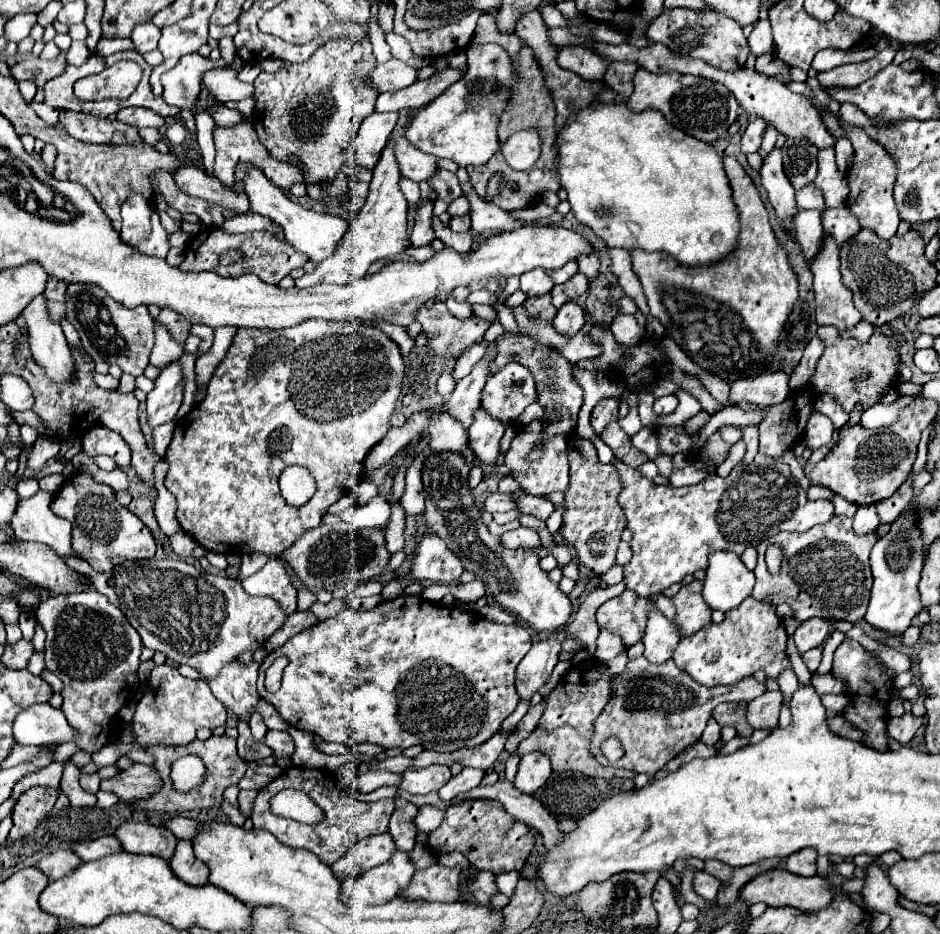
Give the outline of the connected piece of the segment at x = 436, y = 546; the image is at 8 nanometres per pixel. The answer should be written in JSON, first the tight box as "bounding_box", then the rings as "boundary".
{"bounding_box":[411,536,463,584],"boundary":[[[423,536],[415,550],[415,560],[411,566],[413,578],[427,578],[441,584],[453,584],[463,572],[461,560],[445,546],[445,542],[435,536]]]}

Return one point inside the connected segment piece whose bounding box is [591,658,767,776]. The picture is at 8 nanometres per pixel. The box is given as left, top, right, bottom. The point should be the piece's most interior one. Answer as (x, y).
(656, 711)

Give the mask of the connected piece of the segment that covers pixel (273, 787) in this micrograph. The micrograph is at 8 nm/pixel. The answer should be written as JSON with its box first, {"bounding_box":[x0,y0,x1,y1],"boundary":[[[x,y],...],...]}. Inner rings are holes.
{"bounding_box":[253,766,393,866],"boundary":[[[291,766],[287,768],[281,776],[277,776],[269,786],[265,786],[257,798],[255,798],[255,808],[253,808],[253,828],[255,830],[265,830],[271,832],[279,842],[283,842],[289,848],[305,848],[313,854],[317,854],[325,864],[333,866],[339,858],[343,858],[347,854],[347,850],[351,848],[351,844],[371,836],[371,834],[381,834],[387,830],[389,818],[393,812],[393,800],[379,800],[379,802],[361,802],[357,804],[353,798],[349,798],[343,790],[335,788],[335,780],[329,772],[323,770],[309,770],[309,768],[297,768]],[[313,774],[323,774],[323,784],[319,778],[315,778]],[[285,788],[295,788],[295,790],[303,790],[325,814],[325,818],[319,824],[301,824],[301,822],[293,822],[293,820],[285,820],[279,818],[275,814],[271,814],[269,810],[269,800],[271,796],[275,796],[277,792],[285,790]]]}

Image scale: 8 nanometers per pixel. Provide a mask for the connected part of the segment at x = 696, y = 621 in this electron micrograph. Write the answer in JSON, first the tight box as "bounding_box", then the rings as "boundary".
{"bounding_box":[671,580,711,636],"boundary":[[[693,580],[671,598],[677,610],[677,622],[683,628],[683,636],[691,636],[699,628],[711,622],[711,608],[707,608],[701,592],[703,592],[703,582]]]}

